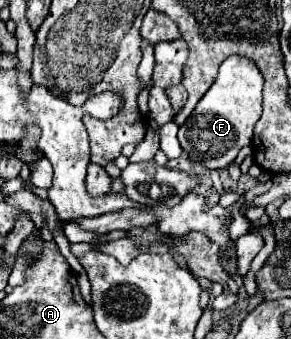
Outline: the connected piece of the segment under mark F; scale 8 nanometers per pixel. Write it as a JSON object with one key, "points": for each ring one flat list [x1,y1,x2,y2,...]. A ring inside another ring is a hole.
{"points":[[232,55,220,65,220,71,218,71,214,85,206,91,206,95,196,105,194,113,186,119,186,123,180,125,180,131,178,131,180,147,184,149,184,153,188,153,194,159,196,165,204,165,206,169,216,169,216,171,226,169,230,163,234,163,234,159,242,147,252,145,254,123,262,115,262,83,264,81,262,81,260,69,246,57]]}

